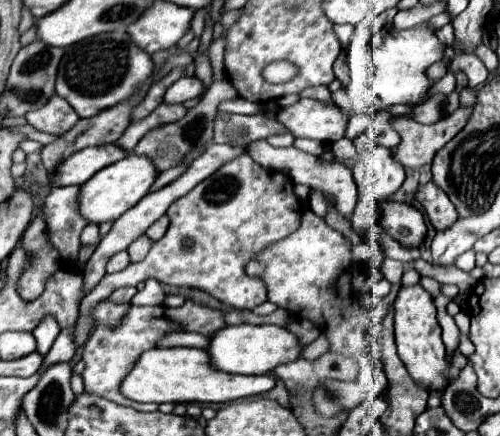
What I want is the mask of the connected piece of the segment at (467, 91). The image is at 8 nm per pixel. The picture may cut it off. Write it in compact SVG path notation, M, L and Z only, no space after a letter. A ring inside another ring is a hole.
M463 88L459 90L459 108L469 108L475 104L475 96L477 92L473 88Z

